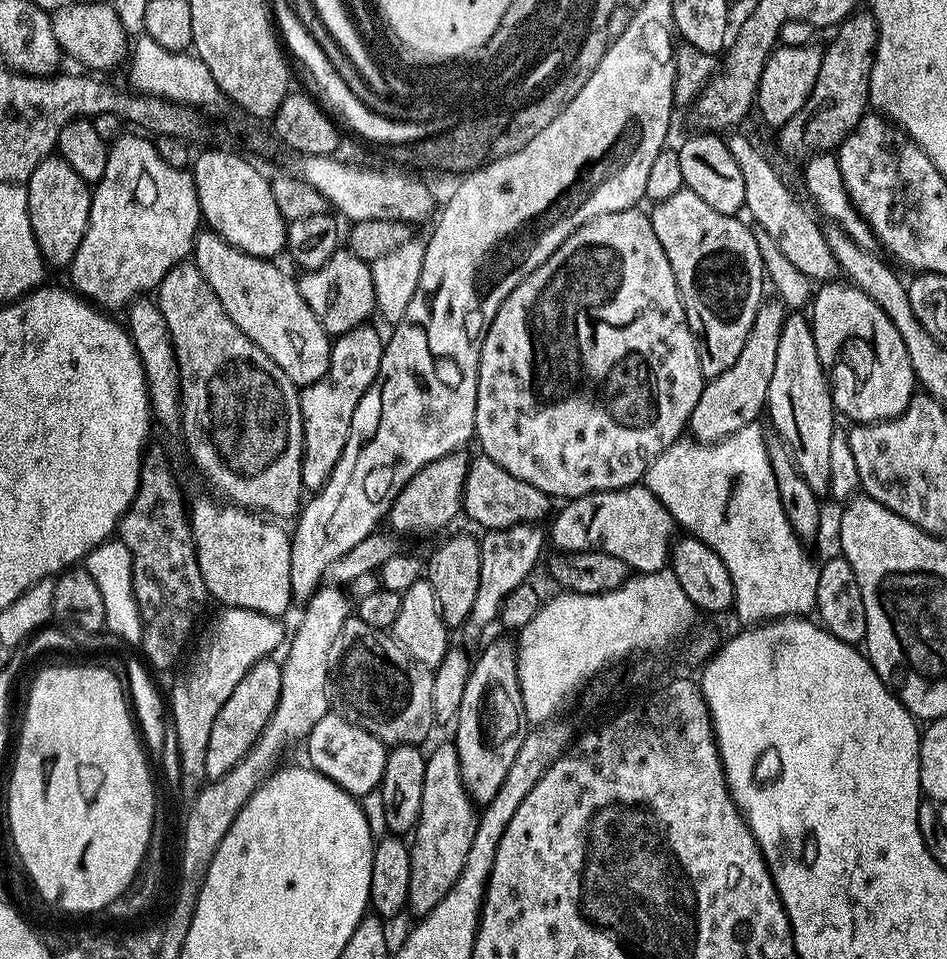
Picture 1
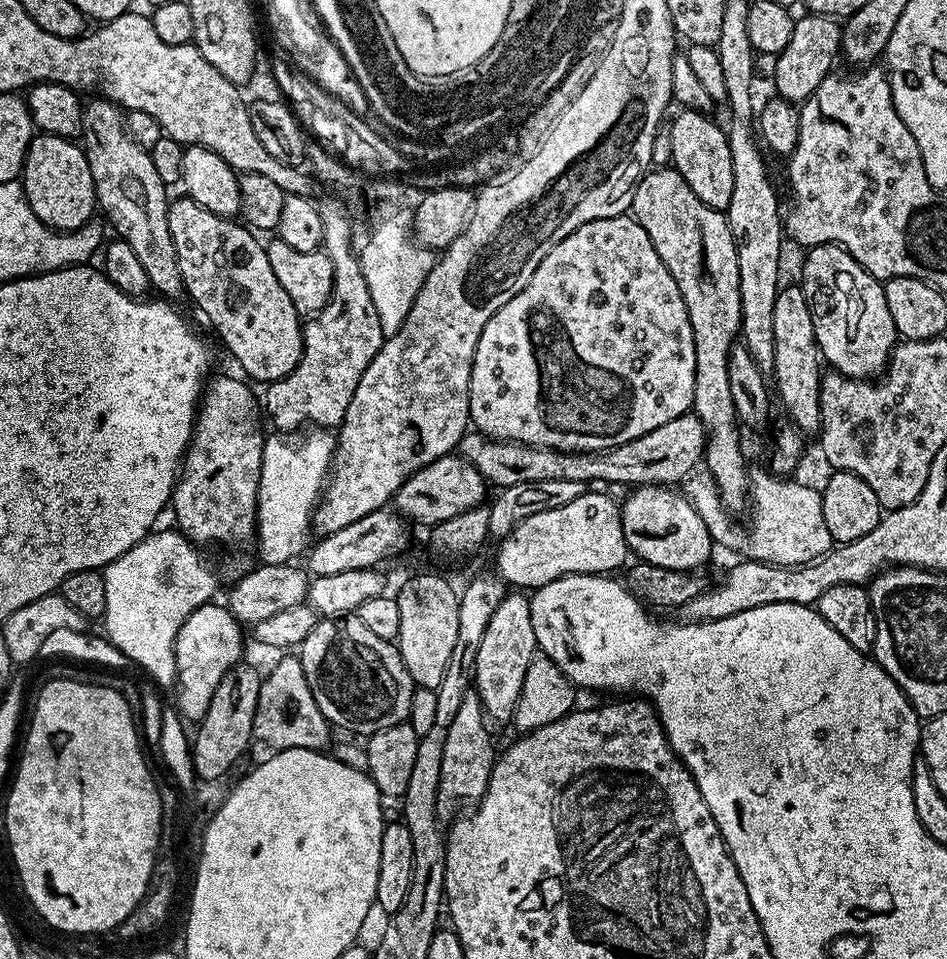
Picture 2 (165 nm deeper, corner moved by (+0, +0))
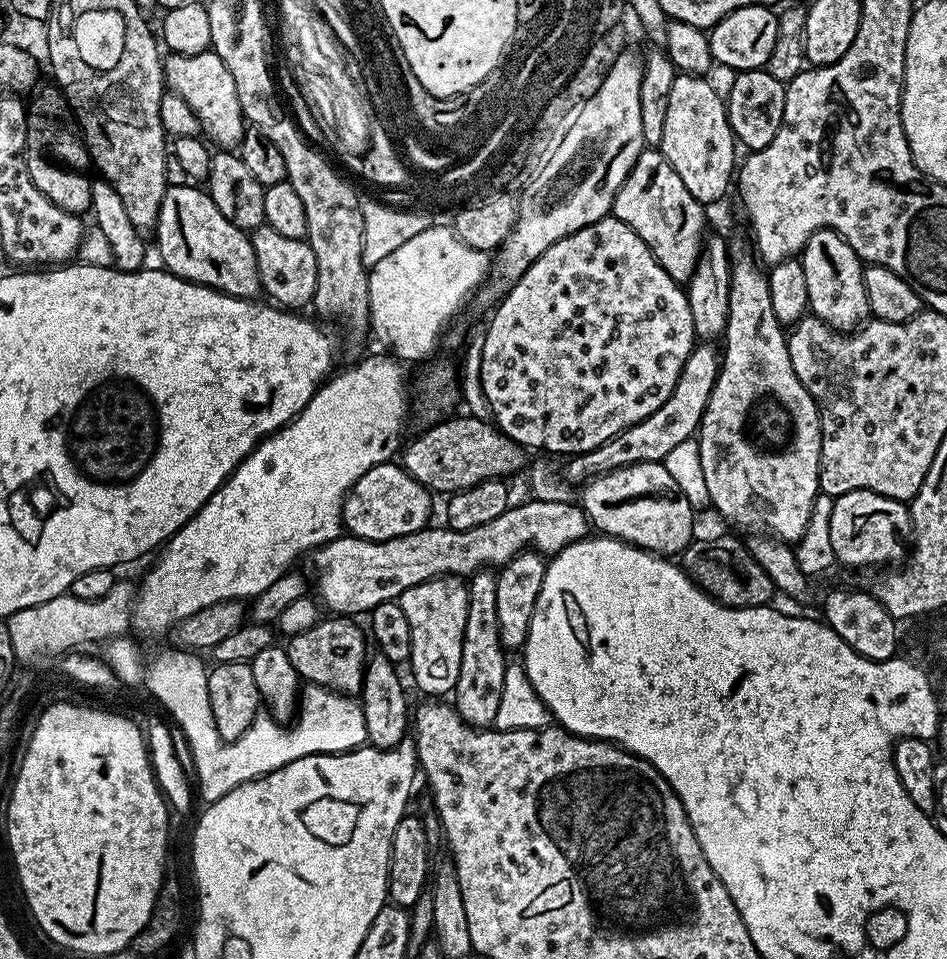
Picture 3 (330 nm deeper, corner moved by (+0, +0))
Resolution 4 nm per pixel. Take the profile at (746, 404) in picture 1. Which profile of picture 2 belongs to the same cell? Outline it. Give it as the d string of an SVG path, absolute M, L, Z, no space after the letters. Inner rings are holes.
M685 414L670 418L670 422L658 426L658 430L650 430L650 434L642 434L642 438L634 438L634 442L607 448L605 452L559 452L553 448L534 448L529 444L516 444L513 440L491 440L475 430L464 433L458 452L467 464L482 474L484 481L497 489L553 478L567 478L570 482L582 482L586 486L591 485L591 480L601 480L604 484L632 484L628 486L676 486L679 480L687 481L697 471L696 463L699 465L704 459L705 443L704 427L700 419L694 414Z

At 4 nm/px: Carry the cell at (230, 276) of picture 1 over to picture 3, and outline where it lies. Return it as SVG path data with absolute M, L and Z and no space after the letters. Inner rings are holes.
M186 183L182 186L170 186L164 191L162 206L158 210L158 222L154 229L155 236L156 244L160 247L160 256L164 259L163 267L173 272L175 276L181 276L183 280L189 280L195 284L205 284L208 288L231 296L256 298L261 295L258 262L254 258L254 246L249 233L227 220L222 210L214 206L214 202L203 187Z

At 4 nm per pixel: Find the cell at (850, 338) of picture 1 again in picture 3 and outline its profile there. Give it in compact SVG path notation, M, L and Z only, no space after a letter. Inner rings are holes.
M823 228L821 232L813 234L810 242L806 242L802 259L811 315L837 330L855 329L869 315L866 286L863 282L865 265L860 256L837 232Z

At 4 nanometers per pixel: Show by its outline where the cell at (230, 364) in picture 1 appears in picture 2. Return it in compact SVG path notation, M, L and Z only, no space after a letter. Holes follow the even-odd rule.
M107 98L99 99L88 100L83 105L82 125L82 147L90 162L99 211L104 211L108 215L107 223L116 227L115 235L130 242L130 247L146 270L149 285L155 291L157 288L161 297L172 302L179 301L185 290L182 274L178 270L178 250L174 250L174 238L170 238L169 189L162 178L158 178L151 151L138 146L138 142L128 137L121 109Z

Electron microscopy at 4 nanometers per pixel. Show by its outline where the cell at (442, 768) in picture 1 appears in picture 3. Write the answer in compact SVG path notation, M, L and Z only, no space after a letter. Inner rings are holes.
M481 570L468 581L468 609L466 630L462 634L462 662L458 665L458 682L454 689L456 712L471 728L488 730L498 718L498 706L502 702L502 685L506 682L506 670L510 663L500 641L498 630L498 586L496 572Z

